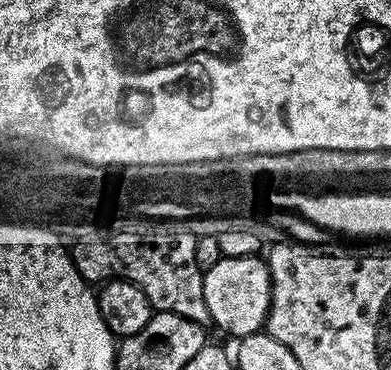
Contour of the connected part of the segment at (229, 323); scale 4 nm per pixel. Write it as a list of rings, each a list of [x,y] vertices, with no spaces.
[[[259,256],[221,257],[218,263],[214,263],[214,267],[204,270],[204,294],[213,326],[217,325],[233,339],[261,332],[268,319],[272,298],[272,280],[268,266]]]

